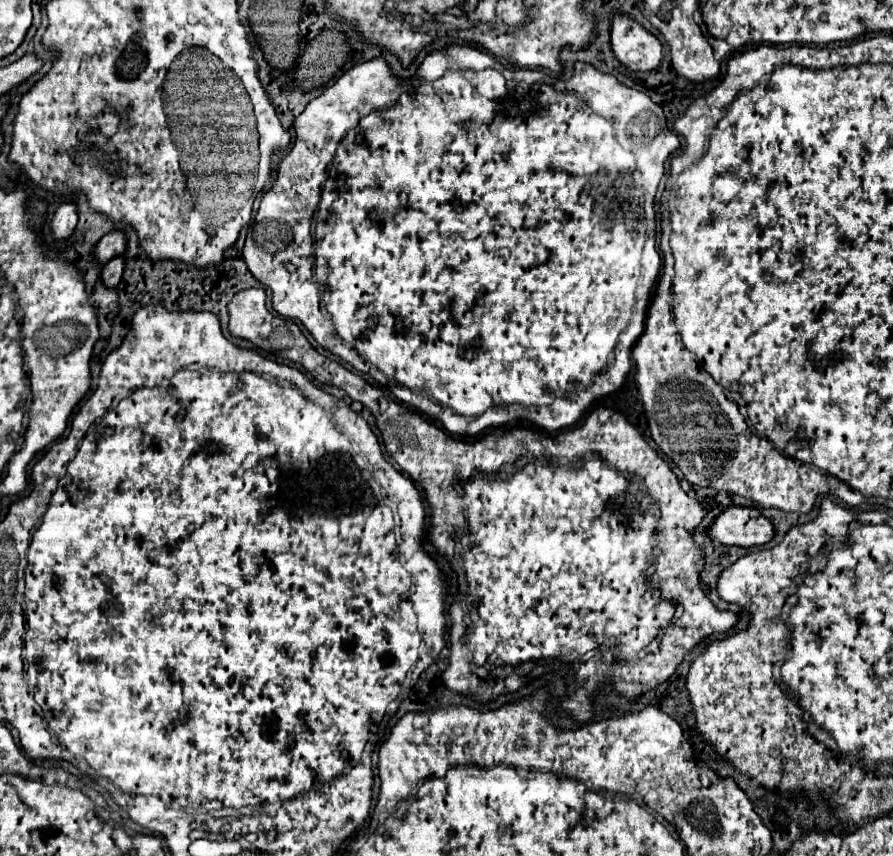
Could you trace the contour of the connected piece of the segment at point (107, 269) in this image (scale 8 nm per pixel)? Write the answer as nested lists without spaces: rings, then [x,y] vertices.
[[[115,258],[115,260],[109,260],[103,268],[101,268],[101,282],[107,286],[107,288],[115,288],[121,280],[121,274],[123,274],[123,258]]]

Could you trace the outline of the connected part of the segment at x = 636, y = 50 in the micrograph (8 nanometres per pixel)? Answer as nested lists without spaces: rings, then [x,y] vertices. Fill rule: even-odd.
[[[615,12],[611,18],[611,50],[635,72],[655,70],[663,60],[661,42],[631,16]]]

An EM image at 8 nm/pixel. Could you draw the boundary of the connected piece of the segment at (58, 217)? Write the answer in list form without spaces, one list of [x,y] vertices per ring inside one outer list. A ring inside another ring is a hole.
[[[61,204],[51,220],[51,236],[53,240],[65,240],[73,234],[77,224],[77,210],[73,204]]]

